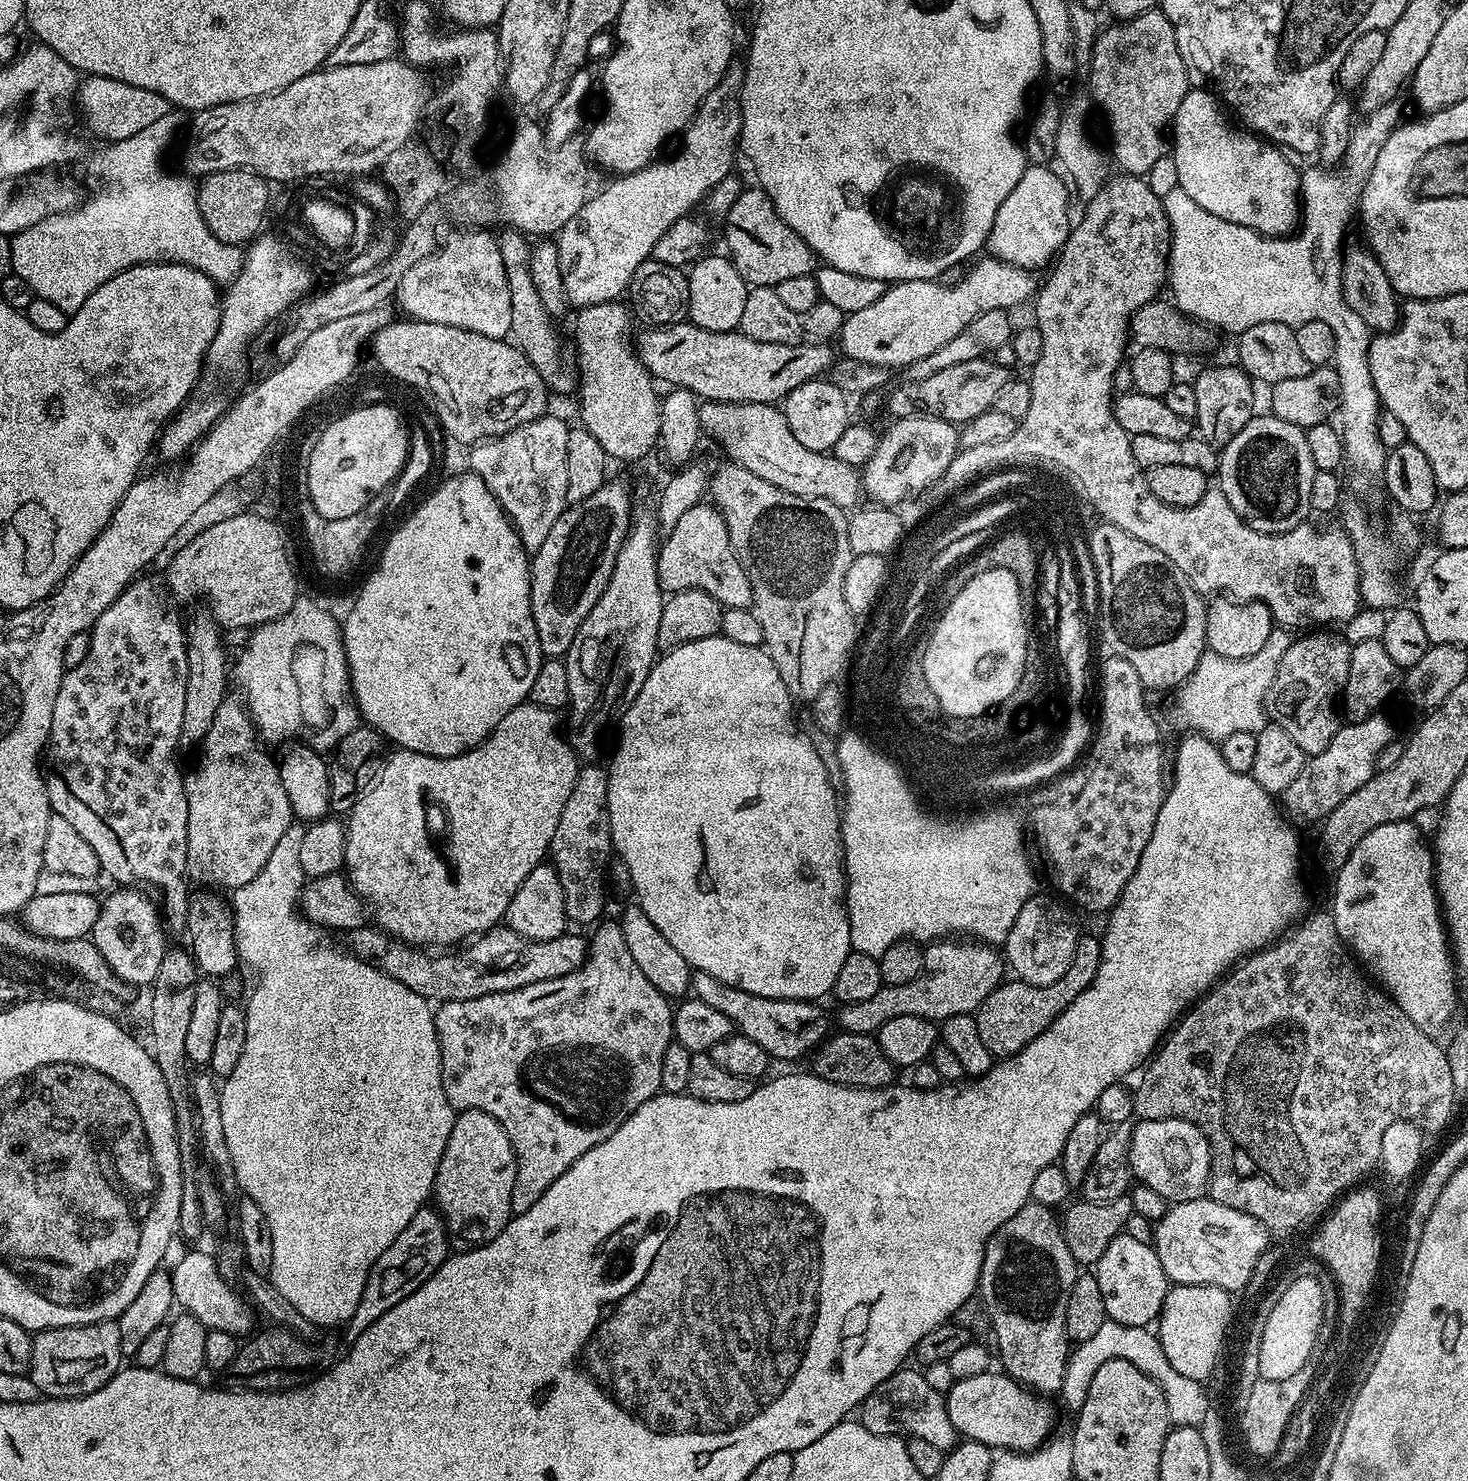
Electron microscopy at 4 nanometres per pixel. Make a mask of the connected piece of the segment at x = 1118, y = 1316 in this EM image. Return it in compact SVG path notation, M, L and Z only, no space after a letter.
M1121 1232L1114 1238L1114 1242L1110 1242L1110 1246L1106 1246L1106 1250L1102 1250L1100 1257L1094 1261L1094 1268L1098 1290L1102 1290L1102 1302L1106 1302L1109 1320L1122 1326L1148 1328L1151 1320L1153 1323L1159 1317L1170 1281L1151 1244L1138 1242L1135 1238L1130 1238L1130 1234Z

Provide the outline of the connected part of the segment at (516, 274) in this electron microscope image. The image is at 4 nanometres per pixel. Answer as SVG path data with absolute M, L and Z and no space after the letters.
M504 230L508 232L499 233L498 243L500 245L500 253L502 254L502 262L506 270L506 282L510 290L510 340L515 344L525 358L530 362L530 366L534 366L534 370L538 370L538 374L544 383L548 385L553 393L556 392L572 392L575 393L578 388L578 376L568 364L564 364L564 356L560 353L560 340L556 337L556 328L554 325L554 317L546 310L546 306L542 306L542 298L538 294L538 290L534 290L534 280L530 278L530 240L525 233L515 230Z

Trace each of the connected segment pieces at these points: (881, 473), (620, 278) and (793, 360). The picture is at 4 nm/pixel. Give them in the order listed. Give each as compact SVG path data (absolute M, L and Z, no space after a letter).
M911 416L901 420L893 419L892 425L877 439L876 449L862 466L862 492L876 506L900 506L903 500L924 492L928 487L939 485L944 472L954 462L956 453L960 451L960 428L957 425L939 420L933 416Z
M733 62L729 64L726 74L718 82L718 86L714 86L714 90L710 90L710 94L706 94L706 98L700 103L700 107L696 109L691 120L688 121L687 128L682 133L684 141L680 144L680 149L673 154L669 160L657 158L652 163L645 166L637 172L626 172L615 177L613 184L608 184L600 193L593 195L591 198L584 201L582 210L578 210L578 214L574 214L574 218L570 218L570 222L566 222L566 226L562 226L562 230L555 237L554 243L558 250L558 262L562 272L562 286L564 287L564 299L569 305L576 304L577 309L589 308L592 304L610 304L619 301L621 297L628 291L628 283L634 274L634 270L638 270L638 266L642 266L642 262L650 259L654 250L654 242L658 242L658 238L662 238L662 234L666 234L666 230L670 230L670 226L674 226L674 222L678 222L683 216L689 215L693 211L692 207L699 205L701 201L707 197L708 192L727 176L733 175L734 168L732 163L735 162L736 156L738 160L737 148L740 142L740 117L732 114L728 116L728 107L735 105L740 99L740 91L744 85L744 64Z
M691 322L652 326L635 337L634 347L642 366L657 381L665 380L668 386L689 388L701 401L721 400L727 404L774 404L779 405L790 394L806 382L823 377L833 367L834 355L827 343L801 342L779 344L778 342L758 342L737 330L715 332L699 328Z

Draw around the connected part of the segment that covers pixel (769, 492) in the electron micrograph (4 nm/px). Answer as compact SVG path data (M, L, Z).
M724 462L724 465L717 472L711 473L710 500L715 507L720 509L722 518L726 522L726 530L730 534L730 546L734 546L734 554L738 558L738 562L750 578L750 586L752 587L751 609L755 612L758 622L762 622L763 647L766 649L768 657L774 662L774 666L778 666L778 674L782 674L782 682L788 687L790 695L797 701L811 702L821 693L822 686L841 679L839 676L843 674L844 667L846 669L849 667L854 656L854 649L858 644L858 634L856 638L858 620L846 606L846 598L842 595L842 582L846 582L846 570L850 570L850 562L853 557L850 550L850 538L846 534L848 516L845 509L834 506L822 498L802 498L798 494L790 494L786 490L758 478L758 474L750 474L750 470L746 470L742 465L731 462Z

